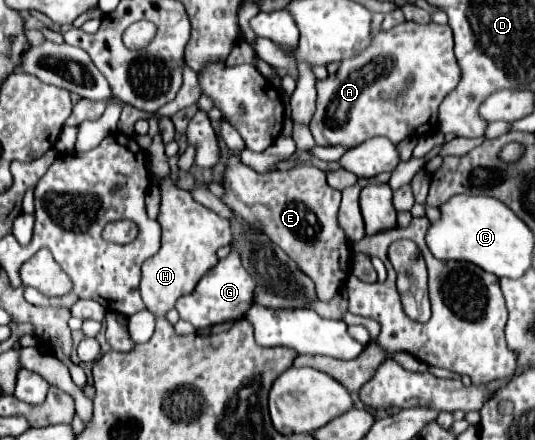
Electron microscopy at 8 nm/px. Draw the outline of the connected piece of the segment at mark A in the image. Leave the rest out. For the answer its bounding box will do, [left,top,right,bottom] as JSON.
[311,22,461,148]

